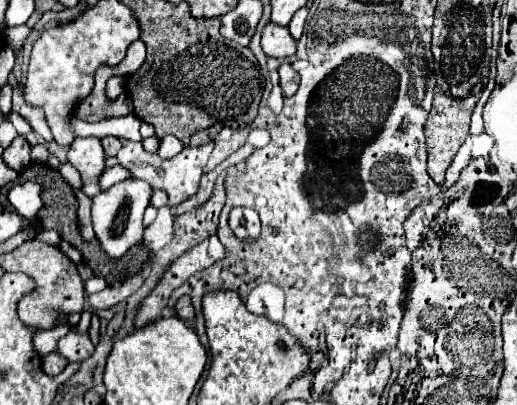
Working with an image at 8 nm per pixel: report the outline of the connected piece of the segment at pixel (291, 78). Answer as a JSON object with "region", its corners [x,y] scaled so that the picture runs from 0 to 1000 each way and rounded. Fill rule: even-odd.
{"region":[[[547,156],[540,165],[540,195],[544,195],[544,215],[547,215],[551,240],[563,240],[578,220],[578,180],[559,156]]]}

